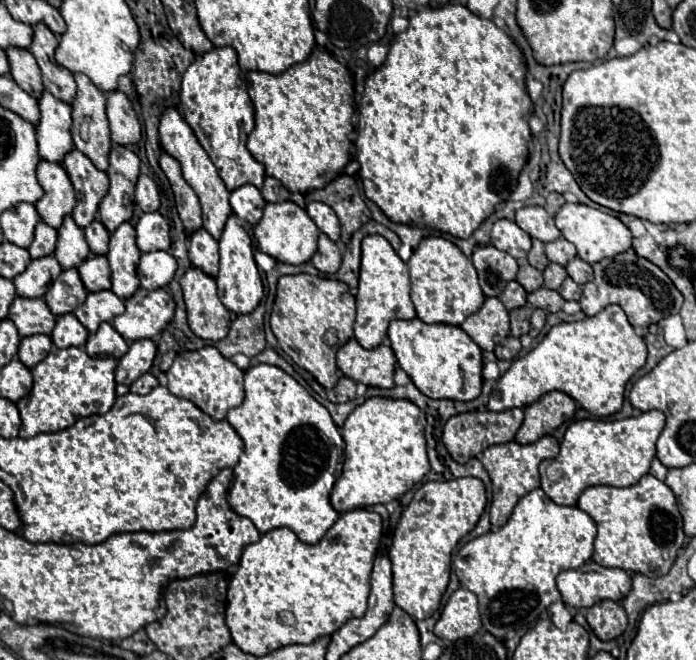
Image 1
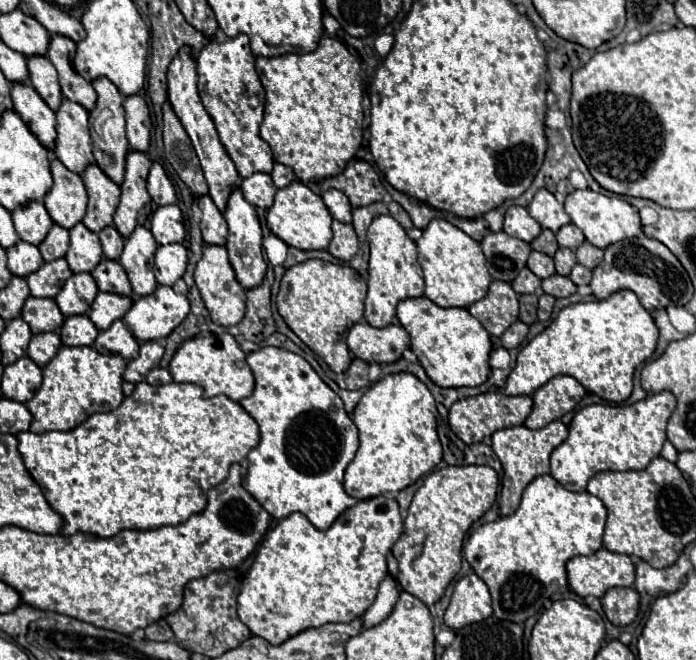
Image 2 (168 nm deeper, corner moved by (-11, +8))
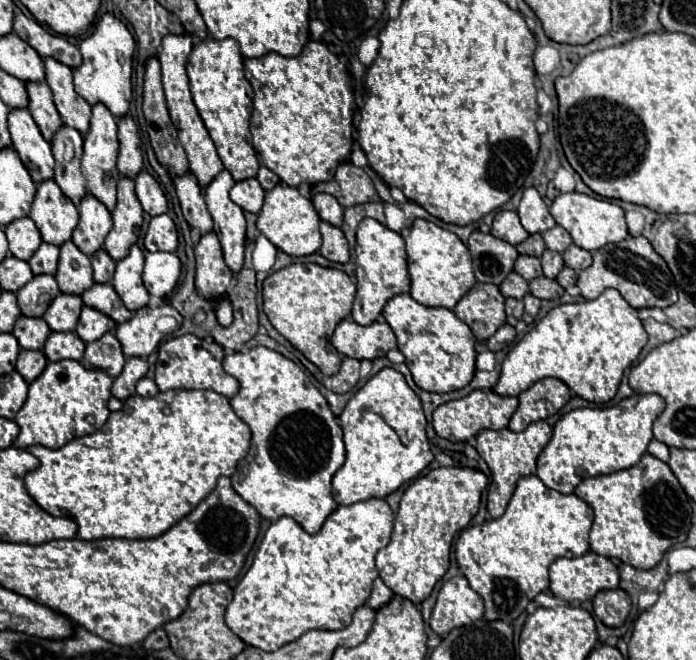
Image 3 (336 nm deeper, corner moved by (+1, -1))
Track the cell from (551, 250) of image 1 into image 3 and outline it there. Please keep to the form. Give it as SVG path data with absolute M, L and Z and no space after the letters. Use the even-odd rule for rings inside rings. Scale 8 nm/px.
M558 225L554 229L548 229L542 237L544 237L546 247L556 251L556 253L564 253L564 249L568 249L568 245L572 245L572 239L570 239L568 231L558 227Z

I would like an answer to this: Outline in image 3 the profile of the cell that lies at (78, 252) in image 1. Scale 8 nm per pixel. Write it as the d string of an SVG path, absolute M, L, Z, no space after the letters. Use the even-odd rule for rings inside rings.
M66 241L60 247L56 281L62 293L76 293L76 295L94 285L90 257L84 255L72 241Z

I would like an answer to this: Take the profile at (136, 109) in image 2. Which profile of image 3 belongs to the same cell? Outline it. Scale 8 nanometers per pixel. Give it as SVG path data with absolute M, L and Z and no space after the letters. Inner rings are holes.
M124 115L118 119L118 169L126 177L134 177L142 169L142 151L140 151L140 139L136 123L130 115Z

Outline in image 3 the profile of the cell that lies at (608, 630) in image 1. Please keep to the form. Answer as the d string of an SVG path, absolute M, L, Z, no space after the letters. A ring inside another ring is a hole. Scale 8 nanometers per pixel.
M622 589L600 591L592 603L596 617L606 627L620 627L630 613L630 595Z

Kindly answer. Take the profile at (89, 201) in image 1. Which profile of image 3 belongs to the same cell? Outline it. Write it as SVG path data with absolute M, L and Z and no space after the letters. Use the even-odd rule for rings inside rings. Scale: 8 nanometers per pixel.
M86 193L78 205L80 221L74 229L72 241L74 245L86 253L92 255L96 249L104 245L104 237L112 229L112 217L104 203L100 203L92 193Z

